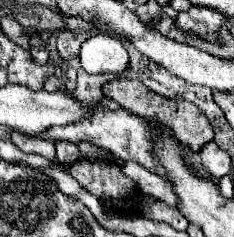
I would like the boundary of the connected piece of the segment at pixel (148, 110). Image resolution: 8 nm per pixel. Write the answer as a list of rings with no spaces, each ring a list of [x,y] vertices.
[[[119,78],[119,80],[111,80],[103,86],[103,94],[115,102],[119,102],[121,108],[129,110],[131,114],[137,114],[137,116],[143,116],[143,118],[149,118],[149,120],[157,120],[161,122],[163,126],[171,126],[173,134],[185,144],[191,148],[191,152],[199,152],[205,144],[209,144],[213,140],[213,128],[207,120],[207,116],[191,102],[187,100],[171,100],[171,98],[165,98],[161,94],[155,94],[151,92],[143,82],[139,80],[129,80],[129,78]]]

